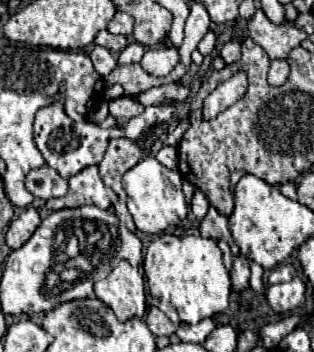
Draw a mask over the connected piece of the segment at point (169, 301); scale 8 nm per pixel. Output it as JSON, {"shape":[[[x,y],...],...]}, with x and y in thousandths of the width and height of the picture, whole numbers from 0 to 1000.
{"shape":[[[510,668],[471,696],[459,730],[459,776],[484,861],[541,901],[548,918],[631,918],[682,901],[726,872],[726,827],[739,815],[732,776],[713,759],[707,713],[682,679],[637,668]]]}

